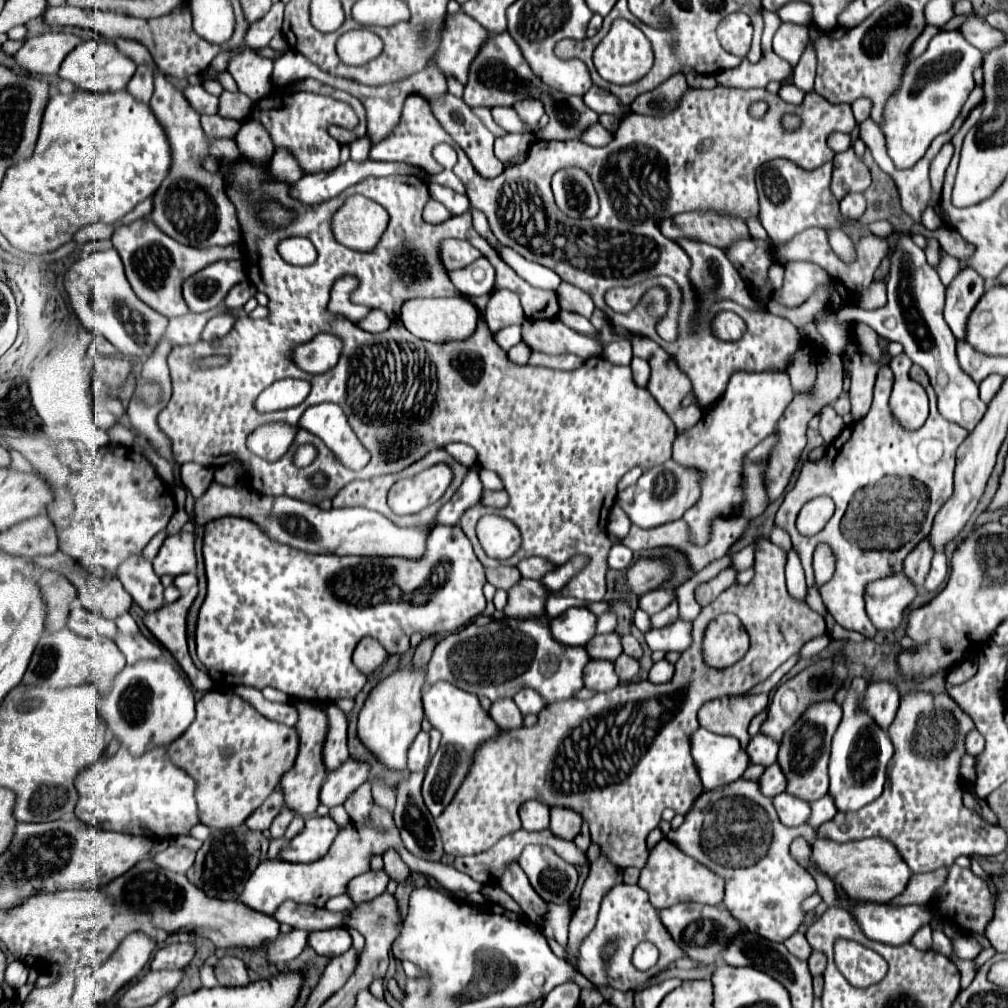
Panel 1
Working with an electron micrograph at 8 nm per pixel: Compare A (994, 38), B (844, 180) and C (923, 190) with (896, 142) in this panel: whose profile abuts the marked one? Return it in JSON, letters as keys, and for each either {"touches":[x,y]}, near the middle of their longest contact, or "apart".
{"A":{"touches":[970,43]},"B":"apart","C":{"touches":[917,162]}}

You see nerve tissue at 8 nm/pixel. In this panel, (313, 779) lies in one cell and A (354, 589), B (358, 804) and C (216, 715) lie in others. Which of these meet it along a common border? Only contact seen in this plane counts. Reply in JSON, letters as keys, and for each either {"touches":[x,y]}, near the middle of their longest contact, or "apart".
{"A":{"touches":[307,701]},"B":"apart","C":{"touches":[295,756]}}

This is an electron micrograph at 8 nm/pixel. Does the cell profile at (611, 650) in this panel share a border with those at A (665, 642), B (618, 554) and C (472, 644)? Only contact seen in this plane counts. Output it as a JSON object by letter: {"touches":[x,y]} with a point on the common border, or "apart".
{"A":"apart","B":"apart","C":{"touches":[587,652]}}

